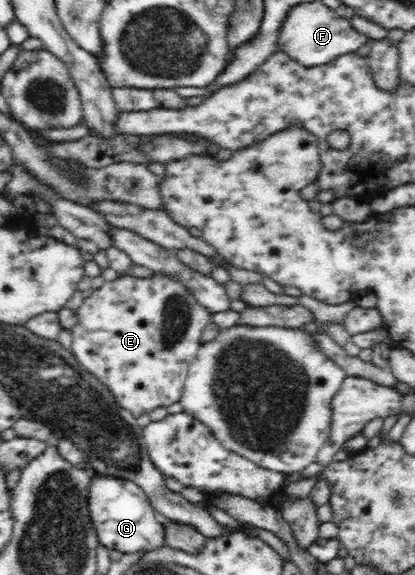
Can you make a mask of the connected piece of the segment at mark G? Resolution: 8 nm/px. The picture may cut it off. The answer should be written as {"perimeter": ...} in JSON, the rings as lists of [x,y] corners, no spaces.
{"perimeter":[[[99,478],[89,483],[88,509],[101,545],[122,553],[152,551],[166,544],[163,519],[138,484],[126,478]]]}

